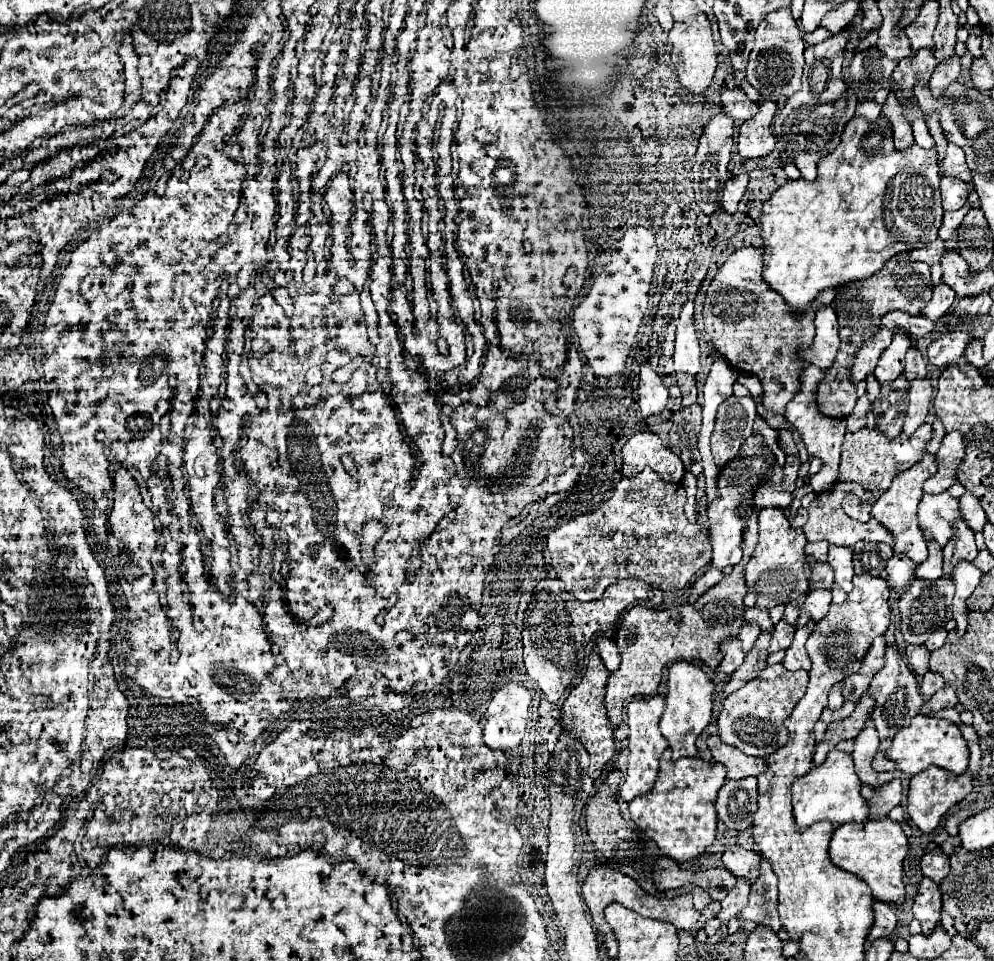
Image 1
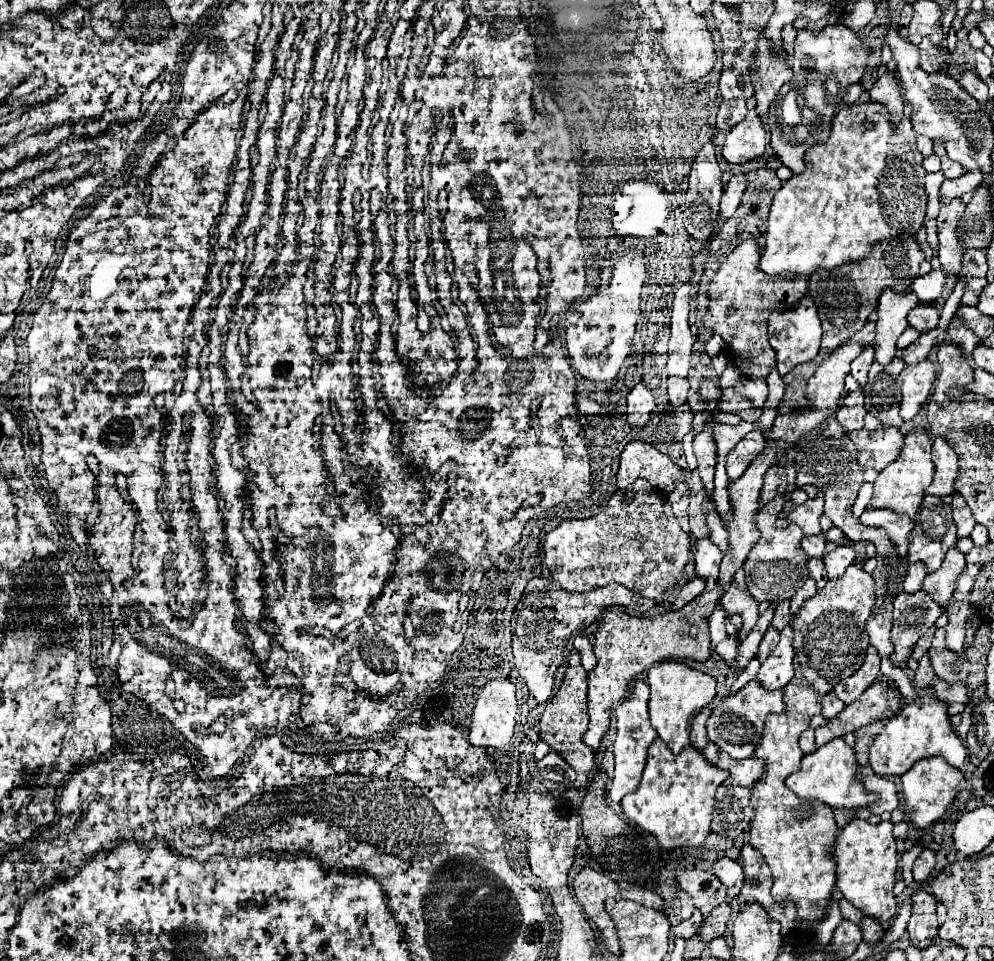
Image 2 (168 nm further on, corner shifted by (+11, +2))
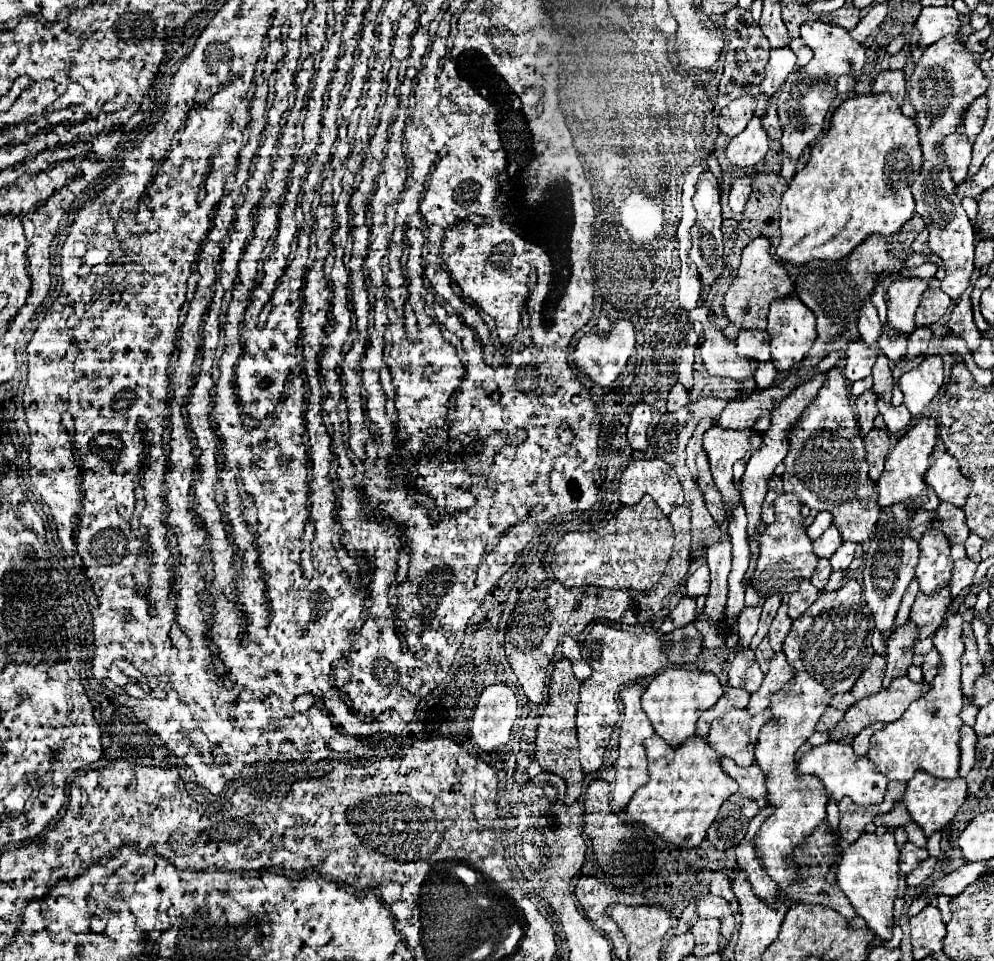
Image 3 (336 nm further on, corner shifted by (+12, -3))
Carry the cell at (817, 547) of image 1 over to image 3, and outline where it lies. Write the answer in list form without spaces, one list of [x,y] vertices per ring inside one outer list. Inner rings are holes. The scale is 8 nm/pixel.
[[[830,525],[816,541],[812,541],[812,547],[814,547],[814,553],[816,553],[818,557],[830,559],[832,553],[840,547],[840,543],[842,543],[842,539],[840,539],[838,529],[836,529],[834,525]]]

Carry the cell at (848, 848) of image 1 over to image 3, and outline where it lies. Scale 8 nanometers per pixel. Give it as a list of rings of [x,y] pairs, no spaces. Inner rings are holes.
[[[862,833],[854,843],[842,851],[842,861],[838,863],[836,885],[850,899],[858,917],[862,917],[880,939],[892,939],[892,917],[894,899],[898,895],[898,847],[892,833]]]

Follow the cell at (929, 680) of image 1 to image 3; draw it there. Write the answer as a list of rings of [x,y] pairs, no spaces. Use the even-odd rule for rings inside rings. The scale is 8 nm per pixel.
[[[932,649],[928,655],[924,655],[924,665],[922,665],[922,671],[924,671],[924,683],[932,683],[936,671],[938,671],[938,653],[936,649]]]

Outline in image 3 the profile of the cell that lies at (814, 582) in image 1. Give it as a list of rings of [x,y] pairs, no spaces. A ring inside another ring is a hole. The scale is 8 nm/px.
[[[820,559],[820,561],[818,561],[818,565],[816,565],[816,569],[814,569],[814,573],[812,573],[812,577],[810,577],[812,585],[814,585],[816,589],[824,589],[824,587],[826,587],[826,583],[828,583],[830,573],[832,573],[830,561],[828,561],[828,559]]]

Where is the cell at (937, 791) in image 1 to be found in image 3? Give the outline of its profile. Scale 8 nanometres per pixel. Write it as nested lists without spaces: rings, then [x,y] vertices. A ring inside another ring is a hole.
[[[918,771],[906,783],[906,791],[904,791],[902,801],[906,803],[910,817],[920,825],[924,835],[930,837],[934,831],[940,831],[946,823],[952,821],[952,817],[956,815],[956,811],[964,803],[966,795],[968,795],[966,793],[966,781],[962,777],[958,777],[958,779],[936,779],[926,771]]]

